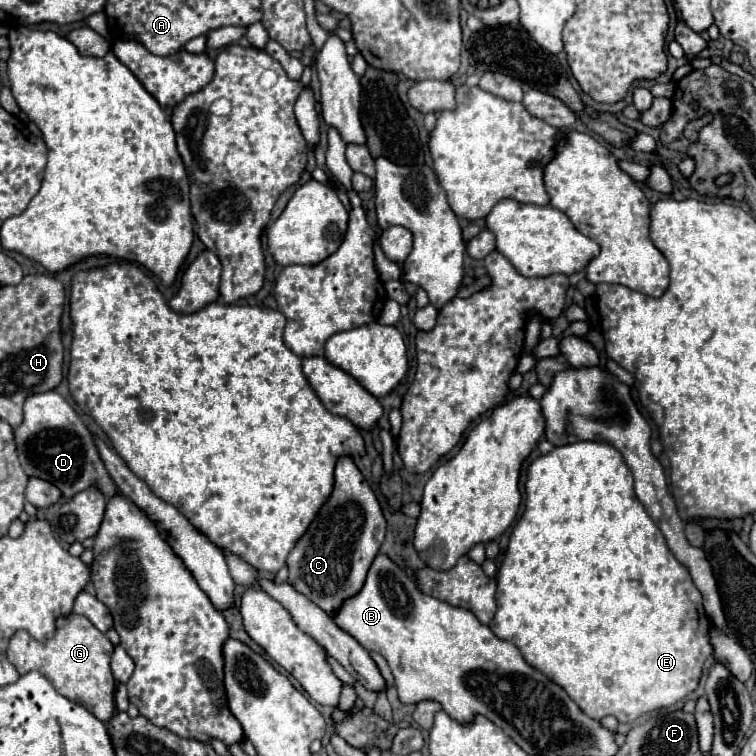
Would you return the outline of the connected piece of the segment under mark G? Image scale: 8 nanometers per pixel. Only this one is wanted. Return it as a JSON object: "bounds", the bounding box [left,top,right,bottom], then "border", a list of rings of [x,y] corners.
{"bounds":[6,613,116,721],"border":[[[70,613],[56,619],[56,633],[46,641],[36,641],[26,631],[16,631],[8,643],[6,657],[18,669],[18,673],[40,671],[58,693],[74,703],[86,707],[100,721],[108,721],[114,715],[114,689],[116,681],[110,671],[110,655],[114,645],[98,631],[86,617]]]}

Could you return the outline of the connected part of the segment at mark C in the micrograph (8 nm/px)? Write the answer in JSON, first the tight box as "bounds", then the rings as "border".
{"bounds":[288,457,386,615],"border":[[[340,457],[334,469],[334,489],[306,533],[288,555],[288,583],[332,615],[346,597],[362,589],[370,563],[386,535],[386,519],[380,503],[350,457]]]}

